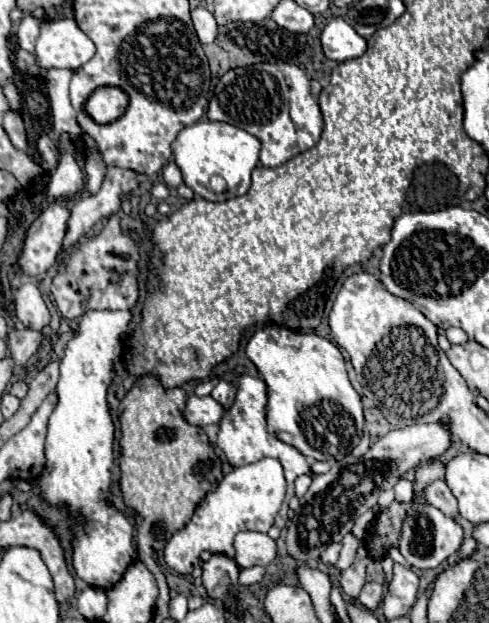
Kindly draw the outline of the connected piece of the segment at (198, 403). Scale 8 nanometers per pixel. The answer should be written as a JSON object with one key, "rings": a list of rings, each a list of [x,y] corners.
{"rings":[[[189,396],[187,398],[187,408],[185,408],[185,420],[189,424],[197,424],[197,426],[207,426],[207,424],[217,424],[221,422],[221,418],[227,414],[227,410],[213,400],[211,396]]]}

